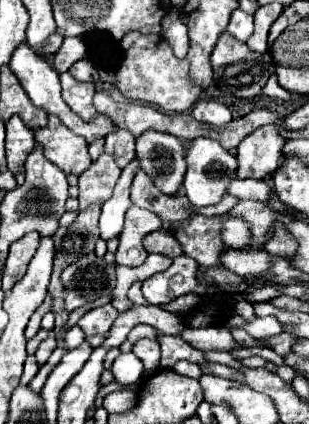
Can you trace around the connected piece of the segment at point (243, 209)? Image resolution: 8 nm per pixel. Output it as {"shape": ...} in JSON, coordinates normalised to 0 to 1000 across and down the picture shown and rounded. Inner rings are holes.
{"shape":[[[780,472],[741,505],[728,509],[786,509],[806,528],[812,528],[812,542],[819,542],[819,566],[825,575],[806,580],[806,585],[832,585],[845,590],[851,585],[851,571],[858,571],[858,547],[871,542],[871,533],[909,514],[916,505],[877,495],[864,481],[845,481],[845,476],[819,476],[819,472]]]}

